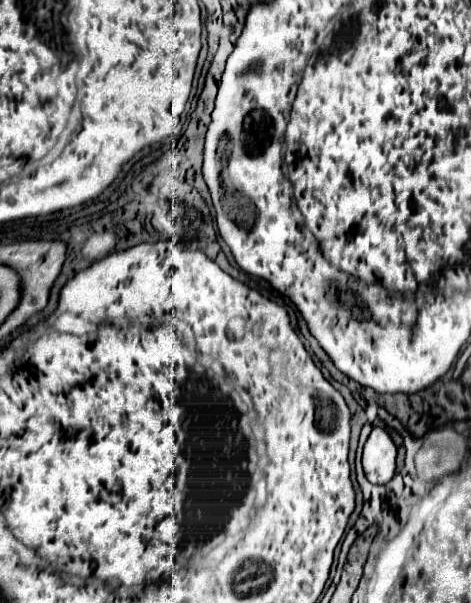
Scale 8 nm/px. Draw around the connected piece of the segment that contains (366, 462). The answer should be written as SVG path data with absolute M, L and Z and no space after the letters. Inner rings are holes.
M372 428L364 452L362 468L372 484L386 484L396 470L396 446L384 428Z

